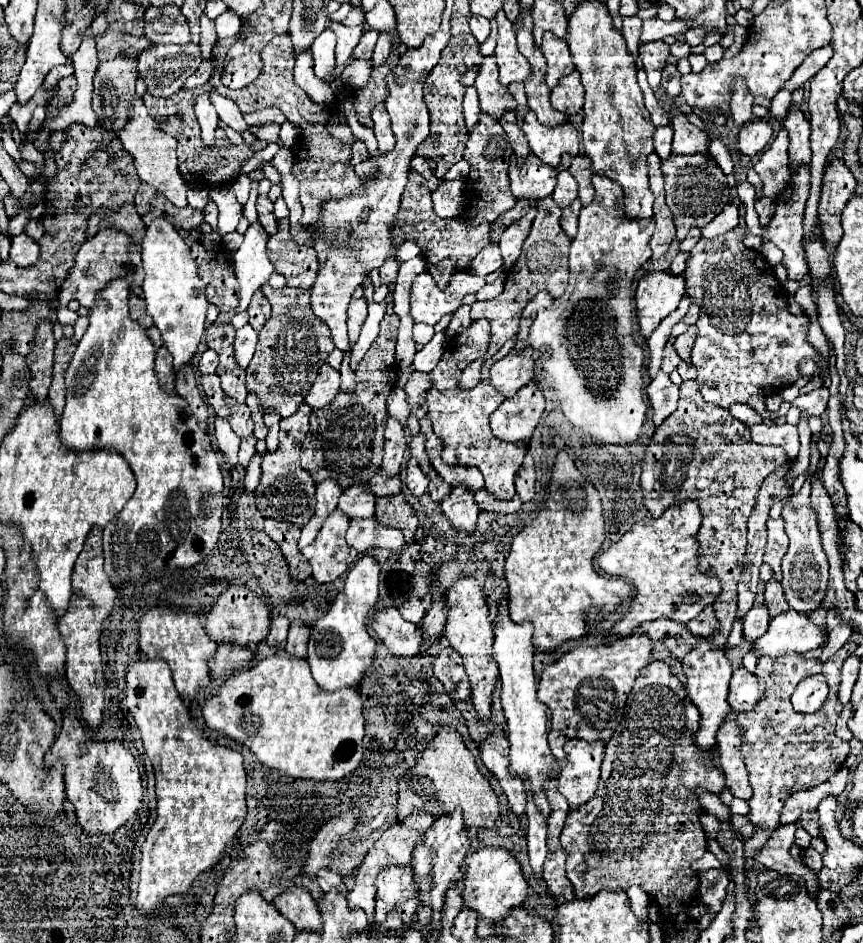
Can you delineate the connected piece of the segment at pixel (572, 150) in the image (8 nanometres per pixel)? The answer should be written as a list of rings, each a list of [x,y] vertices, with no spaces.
[[[528,112],[522,126],[532,152],[546,164],[558,168],[562,154],[576,156],[580,152],[578,132],[572,124],[548,128],[536,120],[534,112]]]

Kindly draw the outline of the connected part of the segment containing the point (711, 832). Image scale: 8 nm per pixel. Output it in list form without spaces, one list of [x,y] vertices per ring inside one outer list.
[[[702,811],[702,814],[700,814],[700,823],[704,826],[706,834],[711,838],[716,839],[720,829],[718,818],[707,811]]]

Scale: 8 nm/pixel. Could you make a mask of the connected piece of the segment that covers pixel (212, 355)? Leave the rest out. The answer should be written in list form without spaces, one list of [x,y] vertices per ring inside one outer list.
[[[206,350],[202,356],[200,356],[200,362],[198,362],[198,370],[208,376],[208,374],[214,374],[218,366],[218,354],[214,350]]]

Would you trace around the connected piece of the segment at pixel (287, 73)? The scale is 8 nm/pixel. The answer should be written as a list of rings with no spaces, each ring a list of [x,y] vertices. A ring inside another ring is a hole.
[[[288,34],[276,36],[276,38],[270,40],[270,44],[264,46],[264,50],[262,50],[264,68],[262,68],[258,80],[254,80],[250,86],[246,86],[242,90],[226,88],[220,80],[222,76],[220,76],[220,66],[218,64],[222,60],[222,56],[226,56],[232,42],[238,40],[238,38],[240,36],[218,40],[216,46],[214,46],[214,58],[216,58],[216,68],[214,68],[214,76],[212,76],[214,90],[218,94],[234,100],[242,114],[258,110],[258,108],[266,108],[266,106],[276,106],[286,114],[288,122],[294,122],[294,124],[302,126],[302,136],[300,136],[300,140],[296,144],[296,150],[294,150],[294,176],[300,180],[300,202],[302,202],[302,208],[304,208],[304,214],[302,214],[300,222],[312,234],[312,238],[316,242],[314,248],[318,252],[318,262],[326,264],[326,258],[328,258],[328,252],[330,252],[330,240],[324,236],[324,228],[318,222],[322,206],[330,198],[346,198],[346,194],[354,194],[354,190],[358,190],[358,186],[362,186],[362,180],[354,174],[354,168],[350,166],[350,148],[332,140],[326,134],[326,128],[324,128],[326,122],[330,120],[330,114],[334,114],[336,106],[328,108],[328,106],[314,104],[308,98],[308,94],[298,84],[294,84],[294,80],[292,80],[294,52],[292,52],[292,42],[290,42]]]

